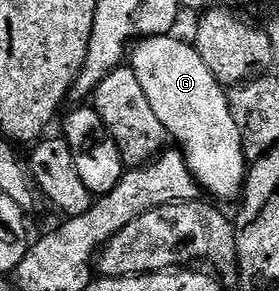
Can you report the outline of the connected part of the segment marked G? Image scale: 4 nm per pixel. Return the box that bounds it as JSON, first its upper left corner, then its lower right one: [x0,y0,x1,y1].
[130,37,246,195]

